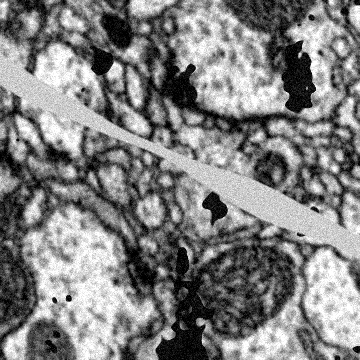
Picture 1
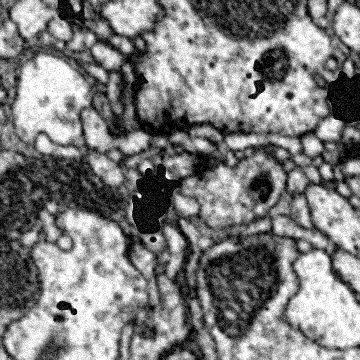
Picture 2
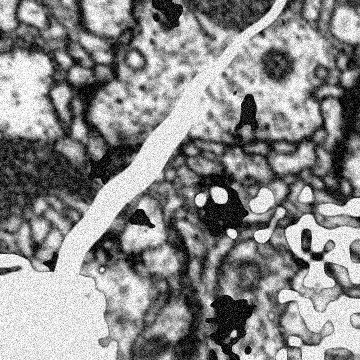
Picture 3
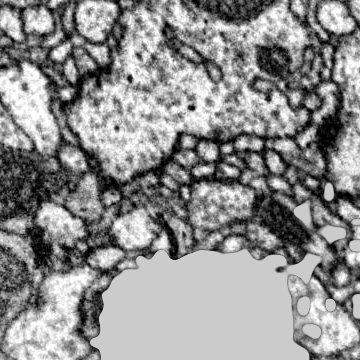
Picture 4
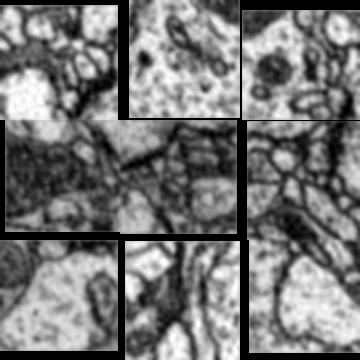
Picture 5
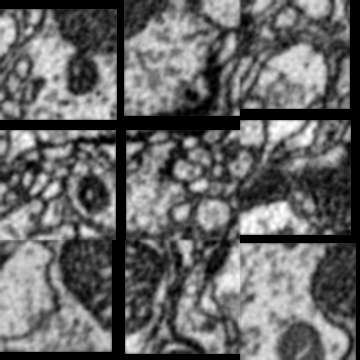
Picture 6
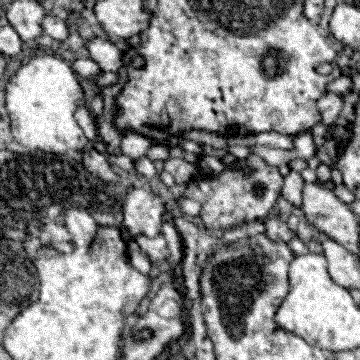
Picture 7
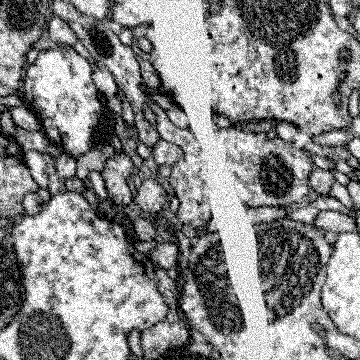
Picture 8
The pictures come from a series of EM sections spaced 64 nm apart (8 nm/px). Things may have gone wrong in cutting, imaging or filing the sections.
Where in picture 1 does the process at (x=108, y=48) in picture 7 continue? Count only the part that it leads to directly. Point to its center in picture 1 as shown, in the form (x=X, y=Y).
(x=136, y=92)

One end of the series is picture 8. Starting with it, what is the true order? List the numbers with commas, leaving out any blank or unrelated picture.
8, 1, 6, 2, 7, 3, 5, 4

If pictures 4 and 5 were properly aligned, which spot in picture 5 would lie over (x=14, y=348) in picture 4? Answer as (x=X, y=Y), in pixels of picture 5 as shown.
(x=11, y=338)

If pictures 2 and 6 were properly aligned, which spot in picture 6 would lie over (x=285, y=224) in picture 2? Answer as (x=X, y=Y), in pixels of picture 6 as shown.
(x=70, y=234)

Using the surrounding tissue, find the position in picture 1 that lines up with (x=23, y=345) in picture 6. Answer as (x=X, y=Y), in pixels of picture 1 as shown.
(x=326, y=356)

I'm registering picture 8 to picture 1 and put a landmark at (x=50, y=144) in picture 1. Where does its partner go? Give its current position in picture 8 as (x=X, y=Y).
(x=51, y=137)

